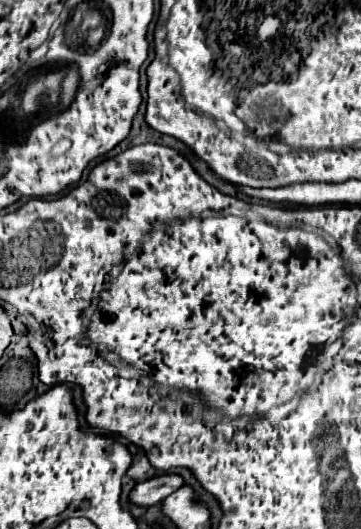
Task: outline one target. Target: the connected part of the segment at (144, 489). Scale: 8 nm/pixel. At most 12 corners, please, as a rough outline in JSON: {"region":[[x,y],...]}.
{"region":[[180,474],[138,482],[130,500],[152,506],[184,484]]}

